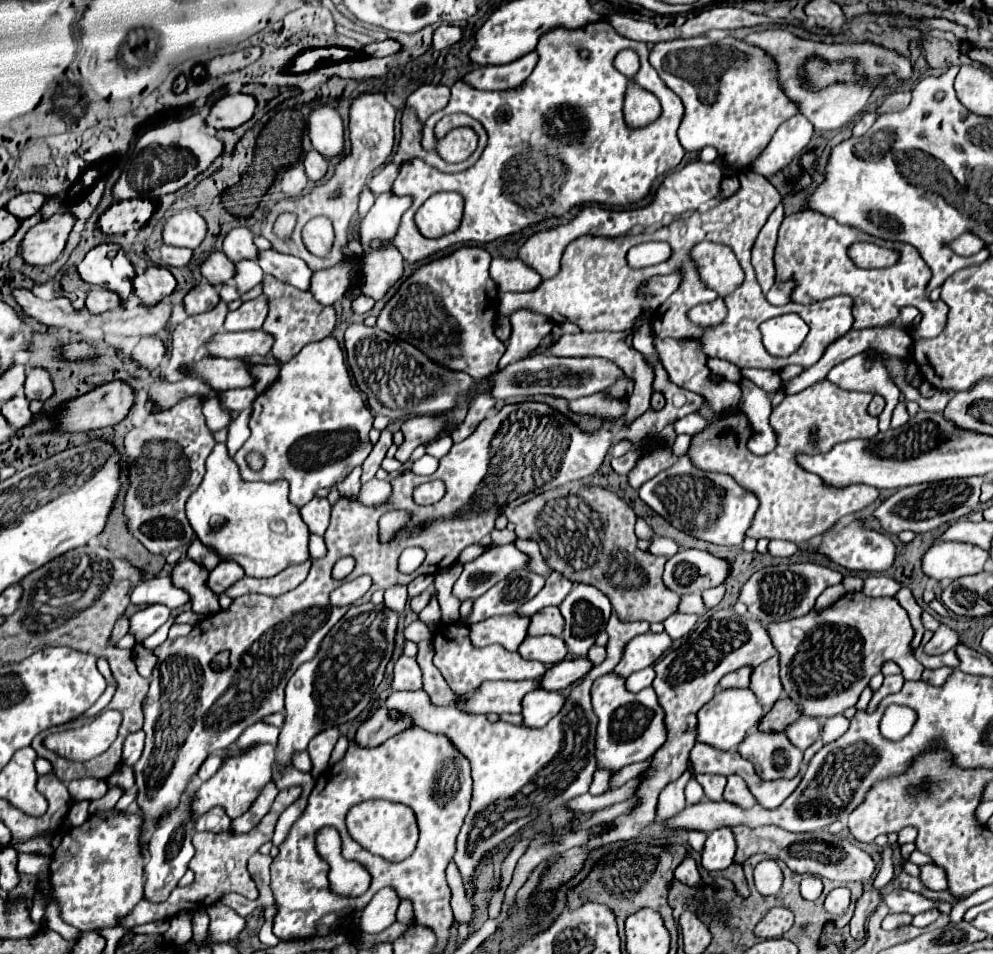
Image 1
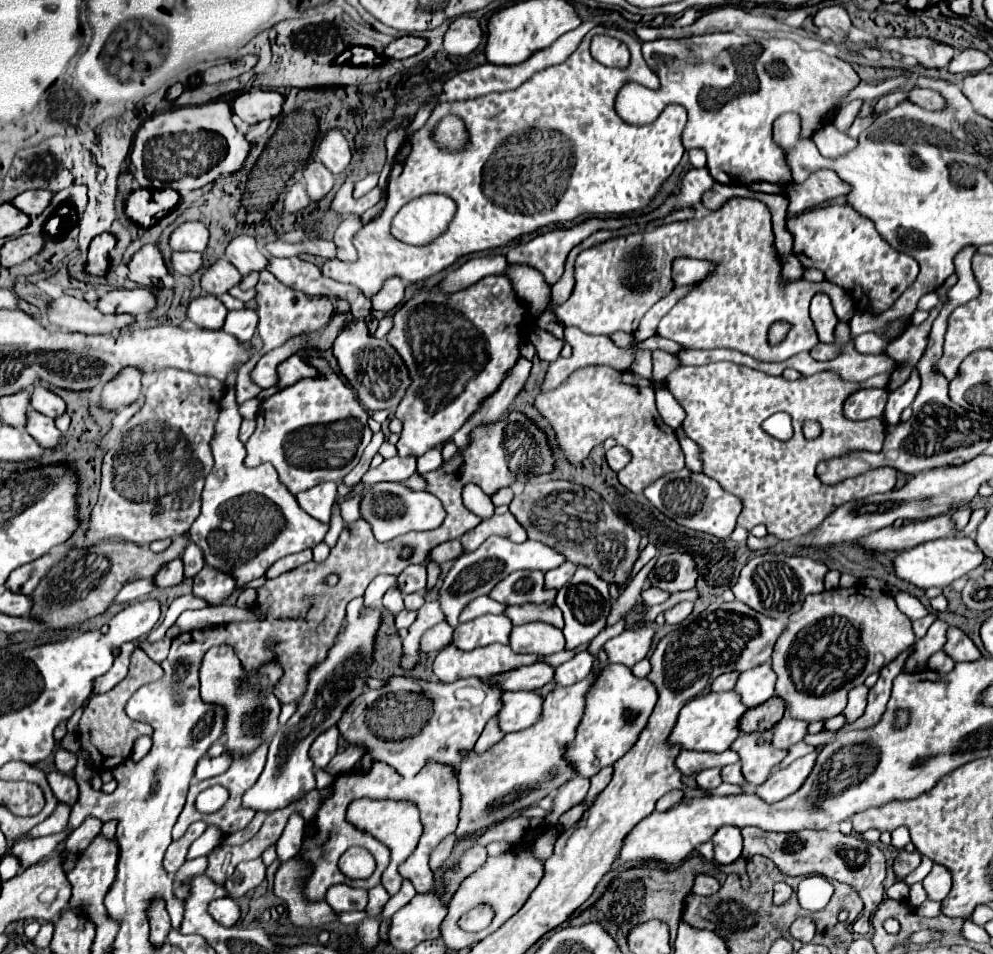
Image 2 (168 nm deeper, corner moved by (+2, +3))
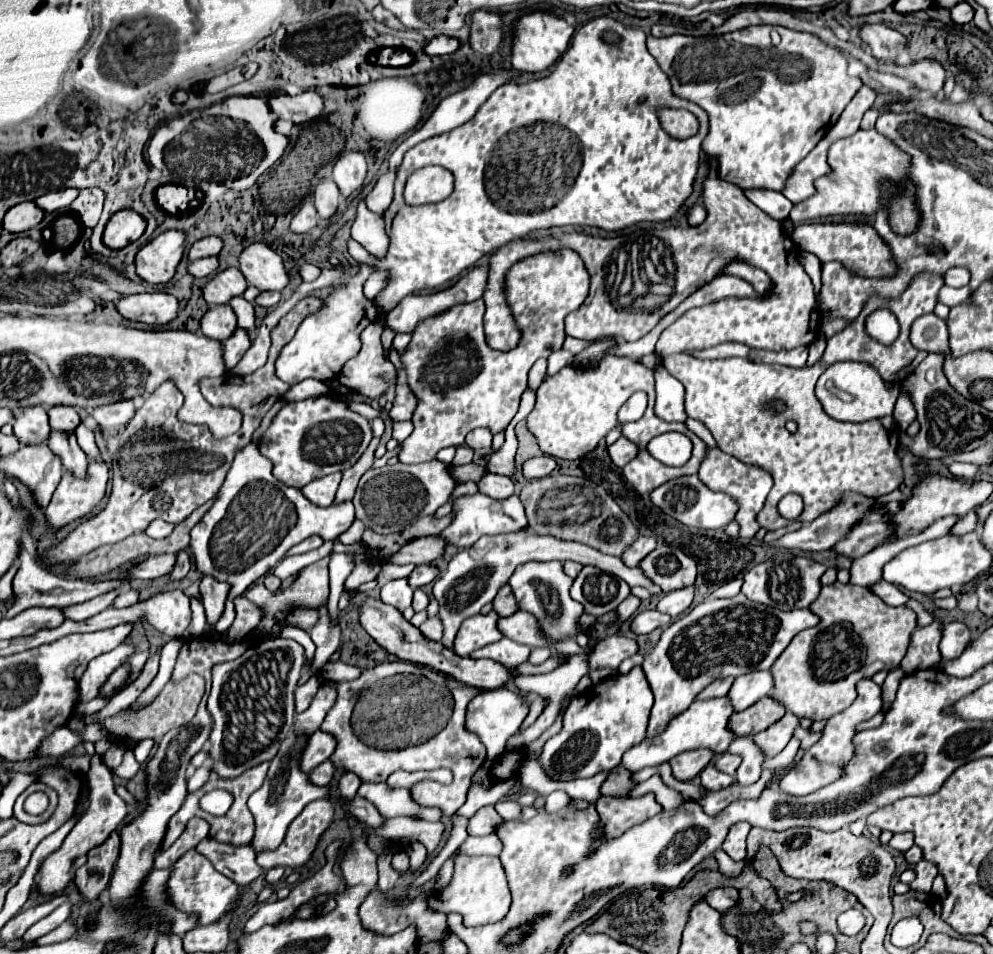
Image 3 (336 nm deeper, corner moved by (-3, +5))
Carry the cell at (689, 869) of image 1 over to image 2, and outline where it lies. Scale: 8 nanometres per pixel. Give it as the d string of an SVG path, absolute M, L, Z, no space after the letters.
M701 874L701 876L697 876L697 880L695 880L693 894L699 894L699 896L711 896L711 894L717 894L719 888L721 888L721 886L719 886L719 882L717 882L713 876Z

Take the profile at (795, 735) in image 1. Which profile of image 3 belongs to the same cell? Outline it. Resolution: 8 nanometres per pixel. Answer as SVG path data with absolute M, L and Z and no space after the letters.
M786 712L784 718L778 720L774 726L770 726L768 730L756 734L754 742L764 750L766 758L774 758L790 742L790 738L792 738L794 730L798 728L798 724L800 724L800 718L790 714L790 712Z

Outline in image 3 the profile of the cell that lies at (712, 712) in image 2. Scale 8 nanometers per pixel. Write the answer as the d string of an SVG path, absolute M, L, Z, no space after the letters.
M726 696L712 698L712 700L696 700L694 704L690 704L688 710L678 714L660 736L632 746L622 758L622 768L630 772L638 772L646 766L660 766L670 758L674 758L676 754L686 750L696 750L696 748L708 748L716 754L722 754L728 750L730 742L734 740L734 732L728 728L728 718L732 714L734 714L734 706L730 706L730 698Z

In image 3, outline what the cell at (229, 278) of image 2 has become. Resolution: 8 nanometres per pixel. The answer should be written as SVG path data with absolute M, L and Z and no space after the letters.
M226 268L222 272L218 272L204 288L204 300L208 302L208 306L218 306L218 304L226 304L232 296L238 296L246 290L248 282L246 278L242 278L242 272L238 268Z

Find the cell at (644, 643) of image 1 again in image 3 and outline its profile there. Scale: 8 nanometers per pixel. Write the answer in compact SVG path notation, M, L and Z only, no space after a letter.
M610 636L604 642L596 644L594 654L590 656L590 668L618 668L622 660L634 656L638 652L638 644L632 638L624 636Z

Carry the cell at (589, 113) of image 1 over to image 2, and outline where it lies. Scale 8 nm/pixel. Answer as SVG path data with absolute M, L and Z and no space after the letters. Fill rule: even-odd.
M603 24L591 28L585 38L581 40L579 48L569 56L569 62L549 66L537 72L531 80L521 84L517 90L501 92L501 94L487 94L481 98L441 104L433 116L427 120L421 132L415 132L407 144L397 154L399 168L391 168L389 182L387 182L387 204L379 218L365 224L355 236L353 244L357 248L357 262L345 264L339 260L327 260L323 264L323 274L345 284L357 286L367 298L375 296L383 282L399 276L407 284L423 282L441 270L449 268L461 256L483 252L489 248L505 246L507 242L529 234L539 229L555 224L575 220L577 216L627 216L631 212L639 212L657 196L663 182L673 174L677 164L681 162L685 148L681 142L683 128L687 124L687 112L679 104L669 104L655 122L645 126L633 126L623 122L615 112L615 96L627 84L637 82L645 88L659 88L657 74L645 64L641 56L641 42L631 34L623 32L621 28L607 28ZM595 34L607 34L627 44L631 52L631 62L625 68L609 68L597 62L589 52L589 42ZM447 114L455 114L465 122L465 130L469 140L465 144L465 152L441 152L439 144L433 140L433 130L441 118ZM537 130L537 136L549 138L549 142L509 142L513 136L525 136ZM421 194L447 194L455 200L457 212L449 222L447 230L433 242L425 246L409 246L393 240L389 236L389 224L393 216L413 198Z

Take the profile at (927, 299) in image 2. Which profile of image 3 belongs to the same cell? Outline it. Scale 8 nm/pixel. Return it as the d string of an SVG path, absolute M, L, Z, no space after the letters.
M942 286L940 294L938 294L938 302L946 304L946 306L956 306L956 304L964 304L964 302L970 302L970 294L972 290L967 286L964 288L950 288L950 286Z

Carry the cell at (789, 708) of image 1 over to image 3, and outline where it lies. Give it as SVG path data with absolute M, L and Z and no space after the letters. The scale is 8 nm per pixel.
M766 696L758 704L750 706L748 710L736 712L730 718L730 730L736 736L754 736L754 734L770 728L784 714L786 714L786 708L780 702L776 702L772 696Z

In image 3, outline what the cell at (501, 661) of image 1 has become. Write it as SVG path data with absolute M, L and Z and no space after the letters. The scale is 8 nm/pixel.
M502 638L490 646L484 646L482 650L476 650L470 654L470 658L490 658L506 666L518 666L522 662L528 662L530 658L530 648L512 642L510 638Z

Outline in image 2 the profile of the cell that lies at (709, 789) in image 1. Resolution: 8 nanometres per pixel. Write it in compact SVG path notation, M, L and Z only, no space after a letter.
M709 768L697 774L697 784L703 790L713 790L721 784L721 770L719 768Z

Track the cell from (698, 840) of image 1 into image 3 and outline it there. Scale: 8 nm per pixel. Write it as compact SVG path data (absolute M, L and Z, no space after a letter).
M718 849L715 852L715 858L719 866L719 871L730 877L738 876L744 868L746 862L749 861L748 858L745 858L740 862L735 862L722 849Z

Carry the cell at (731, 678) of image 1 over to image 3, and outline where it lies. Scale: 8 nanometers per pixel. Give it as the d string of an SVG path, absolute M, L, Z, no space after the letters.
M734 678L716 680L716 682L712 682L708 688L704 688L704 690L698 694L698 698L700 698L700 700L704 700L704 698L718 698L718 696L726 696L726 694L728 694L728 690L730 690L730 686L732 686L732 682L734 682Z

